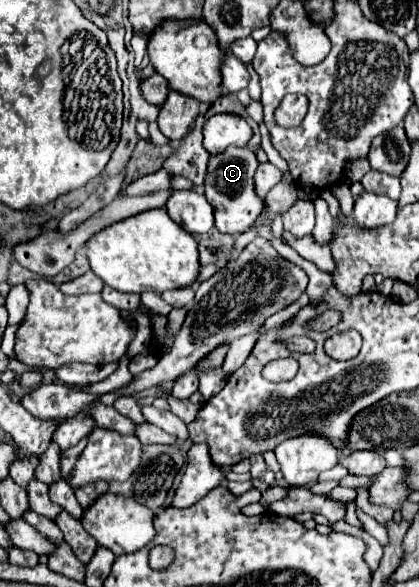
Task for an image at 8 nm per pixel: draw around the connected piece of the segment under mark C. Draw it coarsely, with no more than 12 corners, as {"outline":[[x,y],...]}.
{"outline":[[249,147],[211,155],[205,197],[221,233],[247,231],[263,211]]}

